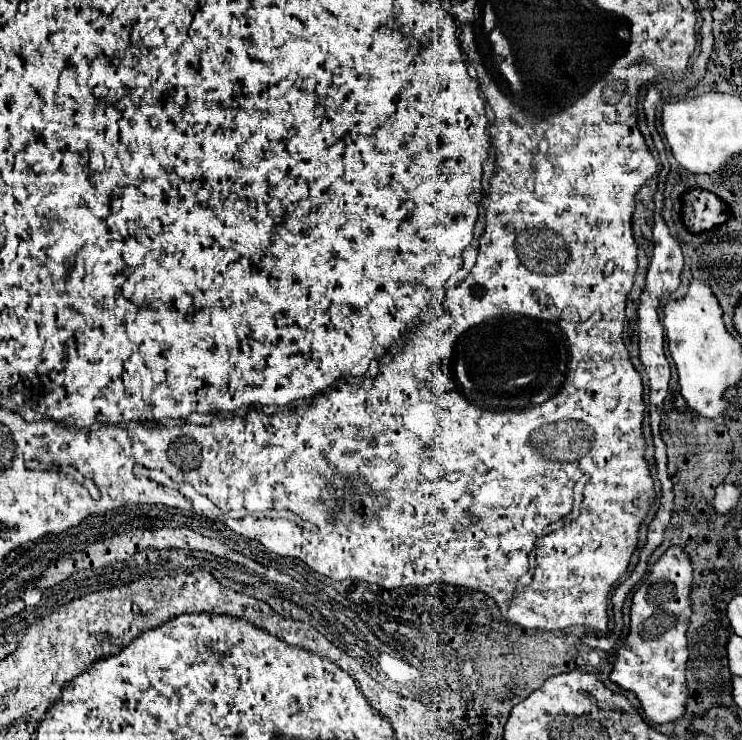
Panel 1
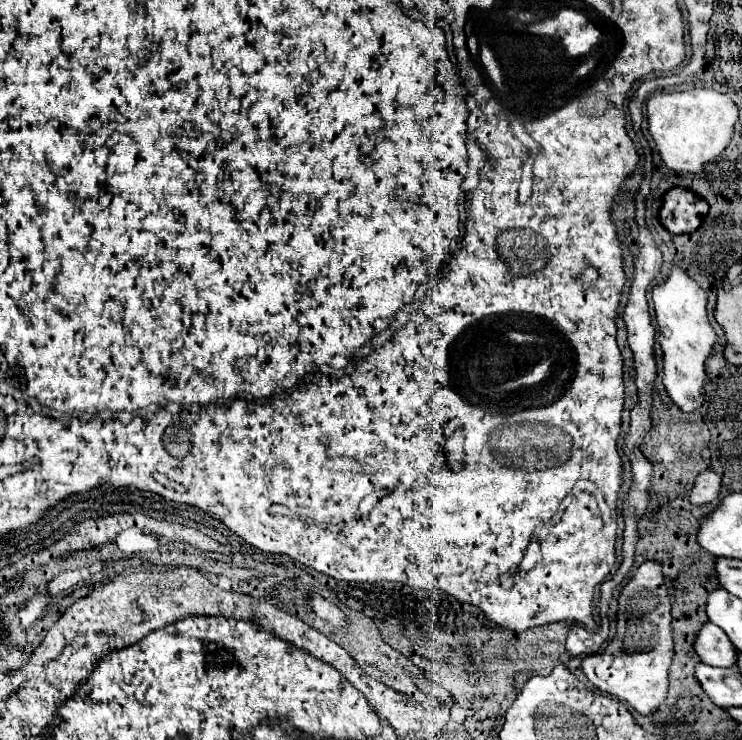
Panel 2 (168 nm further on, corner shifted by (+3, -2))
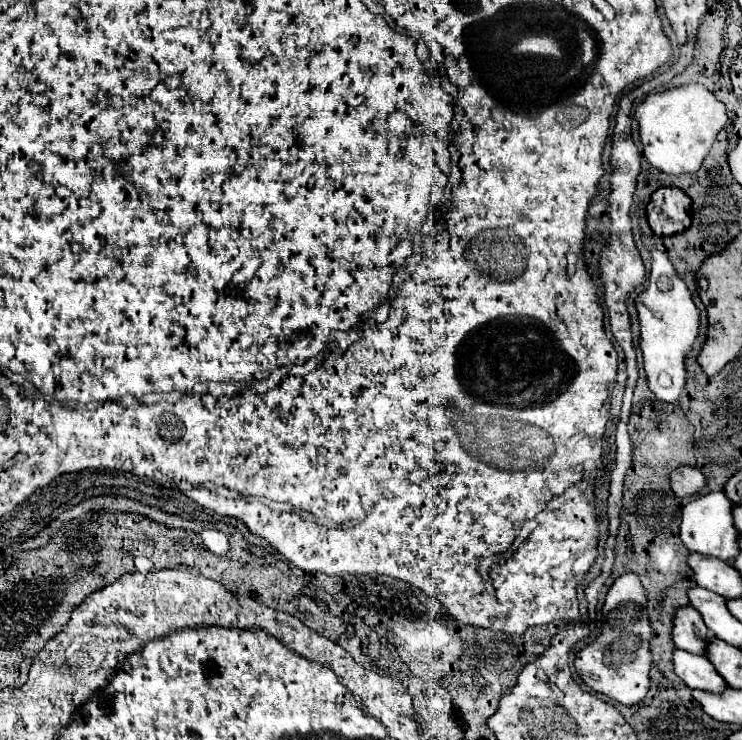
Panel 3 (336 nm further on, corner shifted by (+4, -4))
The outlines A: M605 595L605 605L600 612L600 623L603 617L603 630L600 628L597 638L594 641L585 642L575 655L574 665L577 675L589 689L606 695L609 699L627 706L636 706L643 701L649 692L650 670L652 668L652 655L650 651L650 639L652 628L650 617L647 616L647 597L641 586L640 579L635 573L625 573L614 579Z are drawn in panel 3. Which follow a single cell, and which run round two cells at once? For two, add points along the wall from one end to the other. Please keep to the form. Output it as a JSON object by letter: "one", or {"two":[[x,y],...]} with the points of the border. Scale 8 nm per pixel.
{"A":"one"}

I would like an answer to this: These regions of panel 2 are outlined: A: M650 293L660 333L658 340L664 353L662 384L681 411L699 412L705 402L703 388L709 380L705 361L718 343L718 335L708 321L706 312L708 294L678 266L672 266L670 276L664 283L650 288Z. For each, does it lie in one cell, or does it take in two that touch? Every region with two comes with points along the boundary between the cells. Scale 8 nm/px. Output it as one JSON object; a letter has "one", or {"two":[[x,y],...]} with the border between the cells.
{"A":"one"}

